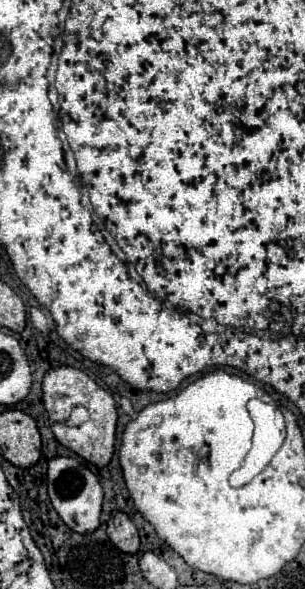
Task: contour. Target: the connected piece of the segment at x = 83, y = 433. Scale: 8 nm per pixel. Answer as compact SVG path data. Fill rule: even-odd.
M59 366L53 368L45 374L43 378L43 404L45 410L49 414L51 420L51 430L55 434L55 438L69 450L73 450L75 454L79 454L81 458L85 458L87 462L95 464L95 466L107 466L111 456L113 456L113 448L115 448L115 424L117 424L117 408L115 408L115 400L113 396L103 390L101 386L97 386L85 372L71 368L71 366ZM75 404L83 404L89 410L89 420L77 428L69 428L63 426L63 422L69 418L71 408Z

